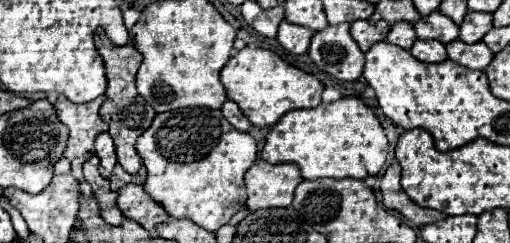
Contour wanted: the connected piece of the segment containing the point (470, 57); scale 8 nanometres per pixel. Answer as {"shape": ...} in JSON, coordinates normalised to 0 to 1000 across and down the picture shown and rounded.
{"shape":[[[890,160],[875,185],[878,235],[910,276],[922,284],[953,284],[953,267],[965,251],[969,218],[941,169],[941,177],[910,177],[902,160]]]}

